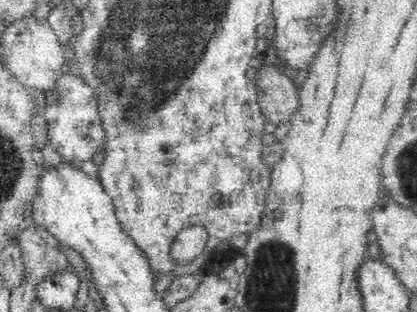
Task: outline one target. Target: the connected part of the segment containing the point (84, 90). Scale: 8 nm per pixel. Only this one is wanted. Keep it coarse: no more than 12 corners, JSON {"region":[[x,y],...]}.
{"region":[[79,72],[45,92],[48,142],[79,165],[105,152],[98,97]]}

